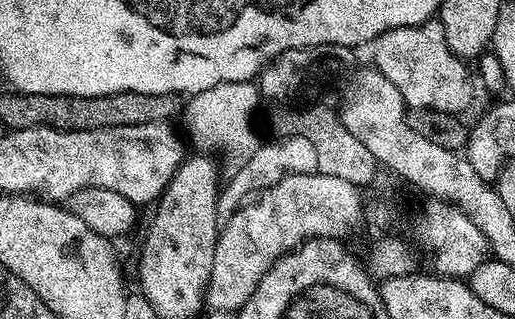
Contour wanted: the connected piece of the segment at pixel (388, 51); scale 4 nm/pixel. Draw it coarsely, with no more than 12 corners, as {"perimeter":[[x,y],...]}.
{"perimeter":[[440,20],[385,29],[372,68],[410,110],[464,114],[473,81]]}

